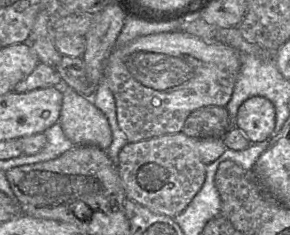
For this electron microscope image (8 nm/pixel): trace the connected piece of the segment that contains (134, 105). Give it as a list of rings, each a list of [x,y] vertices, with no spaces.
[[[172,31],[141,36],[124,46],[115,47],[107,59],[103,80],[113,94],[119,128],[128,142],[135,143],[181,132],[187,117],[199,108],[225,107],[232,97],[239,70],[239,52],[232,47],[207,43],[182,31]]]

